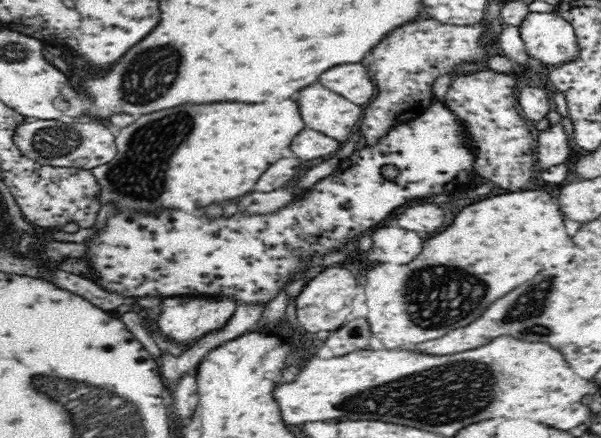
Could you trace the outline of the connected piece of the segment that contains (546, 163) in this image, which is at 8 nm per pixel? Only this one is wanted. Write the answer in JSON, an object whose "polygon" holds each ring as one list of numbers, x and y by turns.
{"polygon":[[561,122,550,123,547,128,543,128,537,142,539,143,537,152,541,154,537,160,539,160,539,166,543,168,564,163,571,152,569,134]]}

